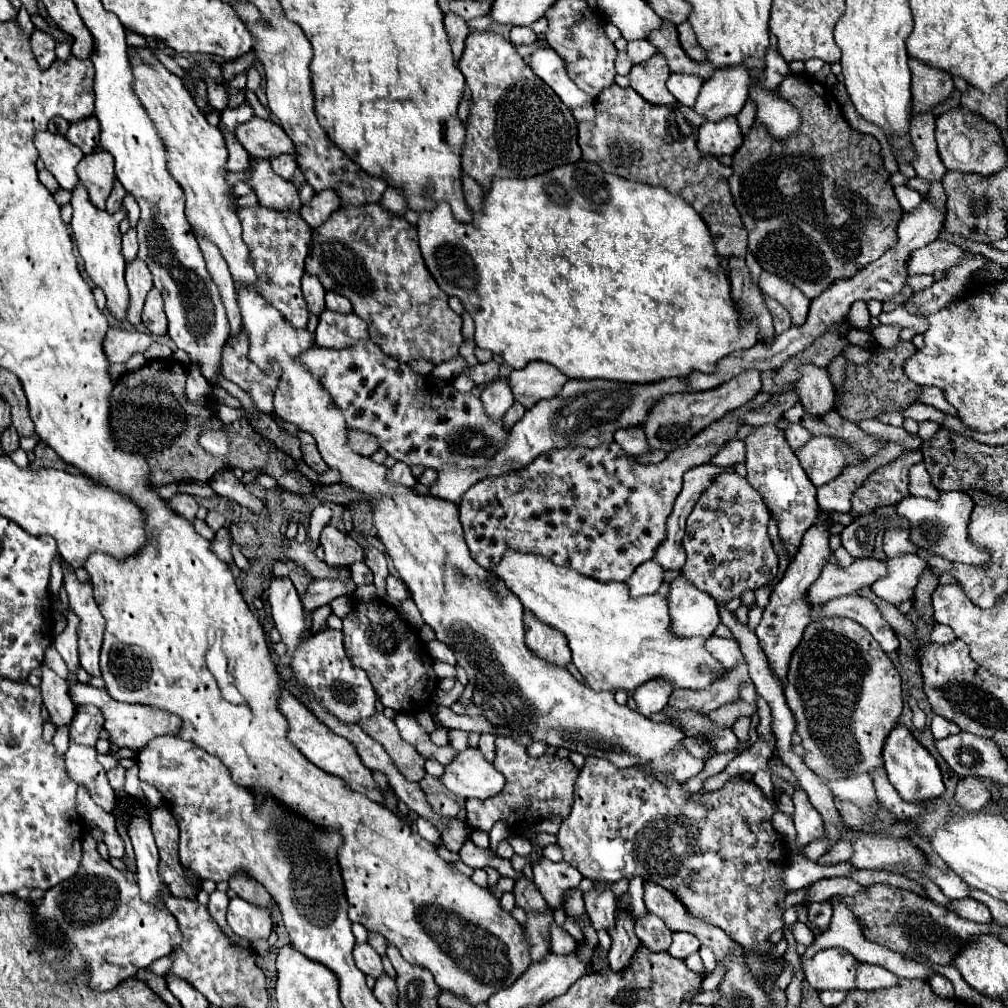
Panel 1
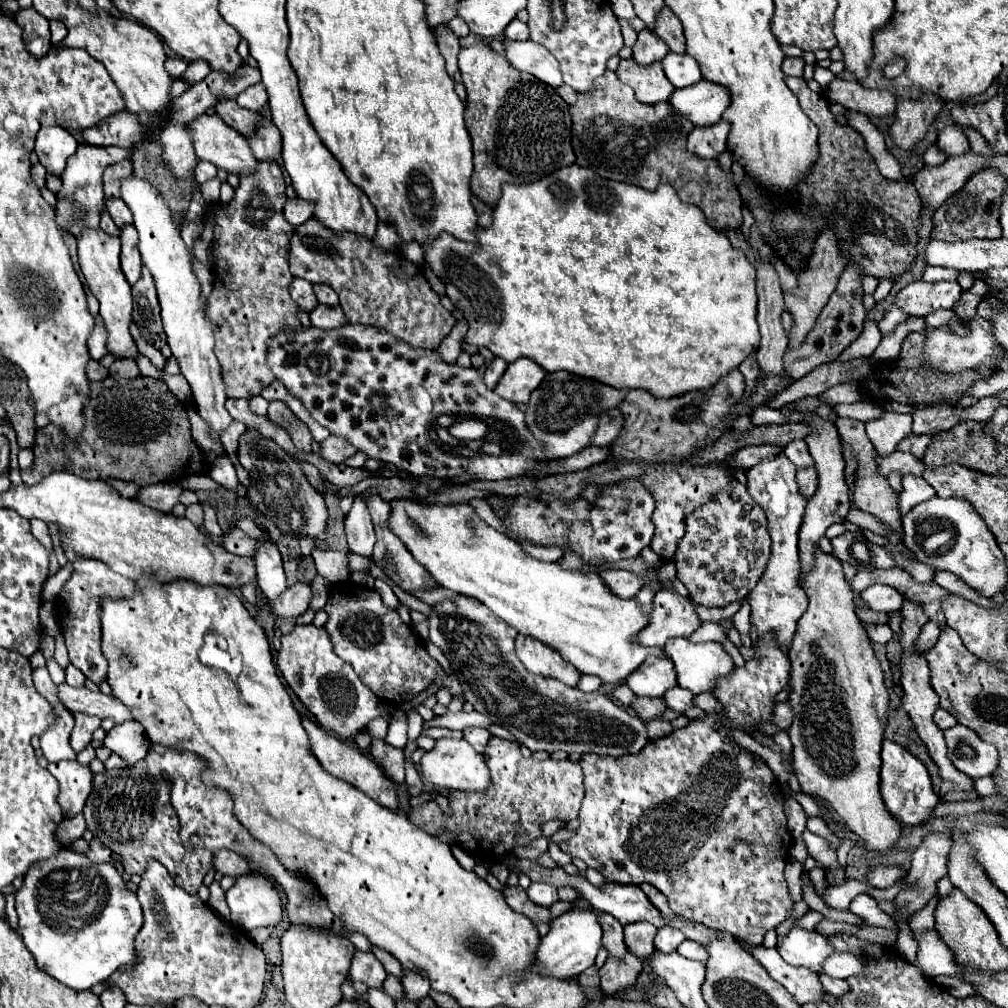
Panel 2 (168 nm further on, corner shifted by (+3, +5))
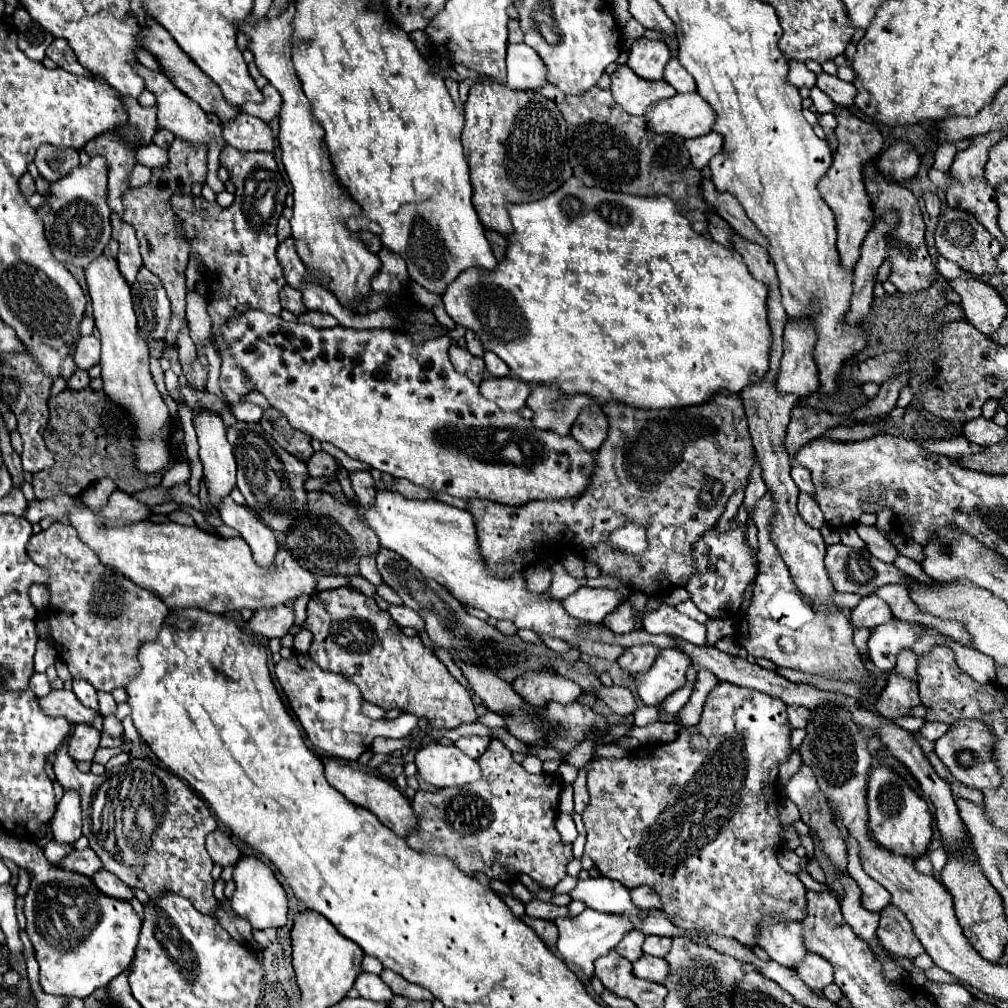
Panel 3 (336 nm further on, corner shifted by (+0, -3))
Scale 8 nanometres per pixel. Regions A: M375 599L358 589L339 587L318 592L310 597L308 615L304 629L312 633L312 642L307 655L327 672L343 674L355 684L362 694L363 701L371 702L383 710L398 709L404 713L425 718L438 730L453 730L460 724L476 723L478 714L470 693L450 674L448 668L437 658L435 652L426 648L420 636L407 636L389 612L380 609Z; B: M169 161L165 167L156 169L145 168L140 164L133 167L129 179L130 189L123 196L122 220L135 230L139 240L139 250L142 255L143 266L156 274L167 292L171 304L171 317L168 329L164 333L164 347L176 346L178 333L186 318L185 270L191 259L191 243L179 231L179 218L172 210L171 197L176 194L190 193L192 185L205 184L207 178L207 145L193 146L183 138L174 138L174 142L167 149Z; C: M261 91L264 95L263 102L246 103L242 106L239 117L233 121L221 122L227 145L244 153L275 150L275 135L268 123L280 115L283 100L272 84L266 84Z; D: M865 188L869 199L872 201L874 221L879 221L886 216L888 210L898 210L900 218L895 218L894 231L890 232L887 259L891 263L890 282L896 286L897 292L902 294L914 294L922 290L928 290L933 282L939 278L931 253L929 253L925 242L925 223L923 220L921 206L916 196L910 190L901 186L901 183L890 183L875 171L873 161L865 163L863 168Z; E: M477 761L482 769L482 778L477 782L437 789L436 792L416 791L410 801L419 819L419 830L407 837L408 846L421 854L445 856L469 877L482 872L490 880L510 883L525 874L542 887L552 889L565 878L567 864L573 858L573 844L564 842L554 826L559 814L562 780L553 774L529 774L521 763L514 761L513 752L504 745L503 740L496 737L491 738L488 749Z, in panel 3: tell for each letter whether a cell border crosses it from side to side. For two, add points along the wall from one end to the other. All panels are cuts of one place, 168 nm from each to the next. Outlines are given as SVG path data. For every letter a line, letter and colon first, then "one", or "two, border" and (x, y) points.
A: one
B: two, border (152, 169), (150, 178), (146, 183), (138, 187), (130, 187)
C: two, border (242, 109), (244, 112), (255, 115), (267, 123)
D: one
E: one

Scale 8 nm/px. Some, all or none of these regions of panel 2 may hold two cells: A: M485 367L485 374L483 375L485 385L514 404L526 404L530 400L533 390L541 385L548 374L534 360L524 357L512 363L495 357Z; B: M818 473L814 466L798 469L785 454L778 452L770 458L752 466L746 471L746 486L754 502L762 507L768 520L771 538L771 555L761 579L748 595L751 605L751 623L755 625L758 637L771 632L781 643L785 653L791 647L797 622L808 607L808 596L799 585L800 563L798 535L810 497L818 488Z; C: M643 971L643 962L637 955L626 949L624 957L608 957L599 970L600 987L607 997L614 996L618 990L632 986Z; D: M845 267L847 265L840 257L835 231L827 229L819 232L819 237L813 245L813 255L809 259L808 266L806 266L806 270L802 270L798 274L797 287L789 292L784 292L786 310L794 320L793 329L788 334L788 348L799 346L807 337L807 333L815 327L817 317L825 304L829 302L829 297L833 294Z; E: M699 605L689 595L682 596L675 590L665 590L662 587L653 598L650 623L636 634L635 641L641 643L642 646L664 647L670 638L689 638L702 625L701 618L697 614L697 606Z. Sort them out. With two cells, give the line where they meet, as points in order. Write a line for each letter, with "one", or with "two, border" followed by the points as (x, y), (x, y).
A: two, border (508, 363), (501, 376), (494, 389)
B: two, border (798, 469), (796, 481), (799, 490), (809, 497)
C: one
D: one
E: one

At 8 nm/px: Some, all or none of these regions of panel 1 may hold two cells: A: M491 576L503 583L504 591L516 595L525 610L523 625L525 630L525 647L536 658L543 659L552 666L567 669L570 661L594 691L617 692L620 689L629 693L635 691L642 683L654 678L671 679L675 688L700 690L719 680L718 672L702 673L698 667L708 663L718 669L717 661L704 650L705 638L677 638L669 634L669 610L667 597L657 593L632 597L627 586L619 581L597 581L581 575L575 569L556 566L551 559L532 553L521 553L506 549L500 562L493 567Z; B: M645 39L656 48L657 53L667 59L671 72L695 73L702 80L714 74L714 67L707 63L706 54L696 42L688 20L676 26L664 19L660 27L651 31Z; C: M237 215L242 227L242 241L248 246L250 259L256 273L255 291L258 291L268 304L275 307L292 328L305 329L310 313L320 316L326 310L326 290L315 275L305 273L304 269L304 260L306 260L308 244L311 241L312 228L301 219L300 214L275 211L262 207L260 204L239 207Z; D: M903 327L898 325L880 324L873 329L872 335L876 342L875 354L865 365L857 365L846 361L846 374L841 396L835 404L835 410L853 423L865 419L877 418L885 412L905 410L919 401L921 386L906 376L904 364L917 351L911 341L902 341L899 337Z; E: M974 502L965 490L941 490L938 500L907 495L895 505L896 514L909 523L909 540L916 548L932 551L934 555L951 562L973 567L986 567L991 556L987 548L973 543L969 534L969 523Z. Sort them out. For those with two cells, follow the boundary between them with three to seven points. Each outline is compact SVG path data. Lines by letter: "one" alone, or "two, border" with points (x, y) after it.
A: two, border (525, 611), (528, 610), (539, 620), (554, 627), (559, 632), (567, 643), (571, 660)
B: two, border (677, 26), (675, 28), (677, 39), (683, 51), (693, 61), (706, 62)
C: two, border (305, 273), (301, 277), (300, 289), (309, 313)
D: two, border (900, 339), (891, 347), (876, 345)
E: one

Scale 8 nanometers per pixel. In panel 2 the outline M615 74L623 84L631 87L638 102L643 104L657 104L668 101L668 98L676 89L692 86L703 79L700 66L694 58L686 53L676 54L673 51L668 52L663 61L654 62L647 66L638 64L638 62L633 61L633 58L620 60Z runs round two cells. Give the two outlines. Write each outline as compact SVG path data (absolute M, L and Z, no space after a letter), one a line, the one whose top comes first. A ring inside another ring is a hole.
M668 52L663 58L662 66L667 80L673 84L675 89L692 86L703 79L697 61L686 53Z
M633 58L623 59L620 60L615 74L623 84L631 87L638 102L643 104L668 101L676 90L665 76L662 61L642 66L633 61Z

